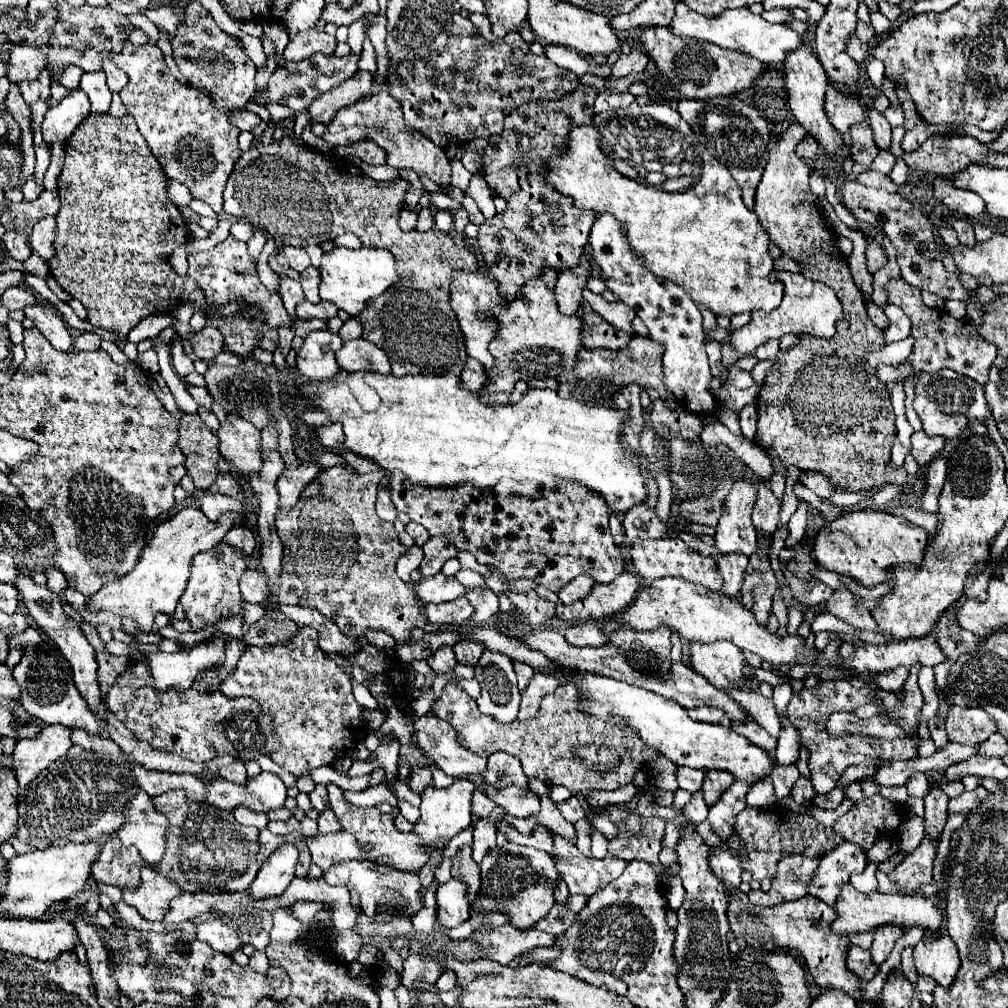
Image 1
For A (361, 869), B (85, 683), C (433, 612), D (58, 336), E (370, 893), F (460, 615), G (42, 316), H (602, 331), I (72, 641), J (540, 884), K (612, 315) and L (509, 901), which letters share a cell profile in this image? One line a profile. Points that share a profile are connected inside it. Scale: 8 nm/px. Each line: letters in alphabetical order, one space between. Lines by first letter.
A E
B I
C F
D G
H
J L
K

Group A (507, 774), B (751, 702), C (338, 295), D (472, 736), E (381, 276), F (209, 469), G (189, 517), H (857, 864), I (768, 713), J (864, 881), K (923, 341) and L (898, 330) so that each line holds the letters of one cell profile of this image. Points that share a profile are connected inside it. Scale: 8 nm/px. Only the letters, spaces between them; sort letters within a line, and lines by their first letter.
A
B I
C E
D
F
G
H
J
K
L

